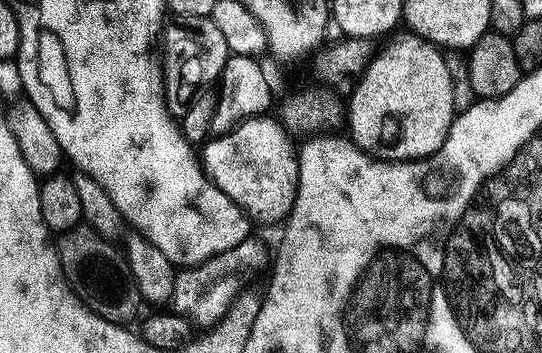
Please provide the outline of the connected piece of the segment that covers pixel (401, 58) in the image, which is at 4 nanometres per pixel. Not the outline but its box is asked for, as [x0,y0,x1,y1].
[346,32,458,162]

